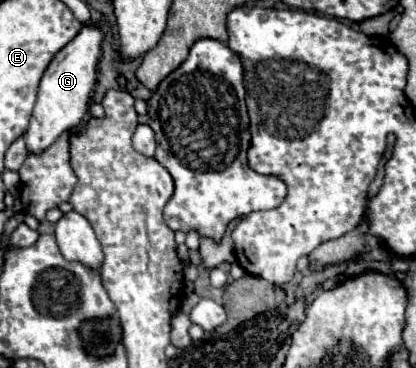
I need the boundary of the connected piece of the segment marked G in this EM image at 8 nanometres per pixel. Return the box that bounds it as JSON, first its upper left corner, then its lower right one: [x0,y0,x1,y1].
[26,26,102,154]

